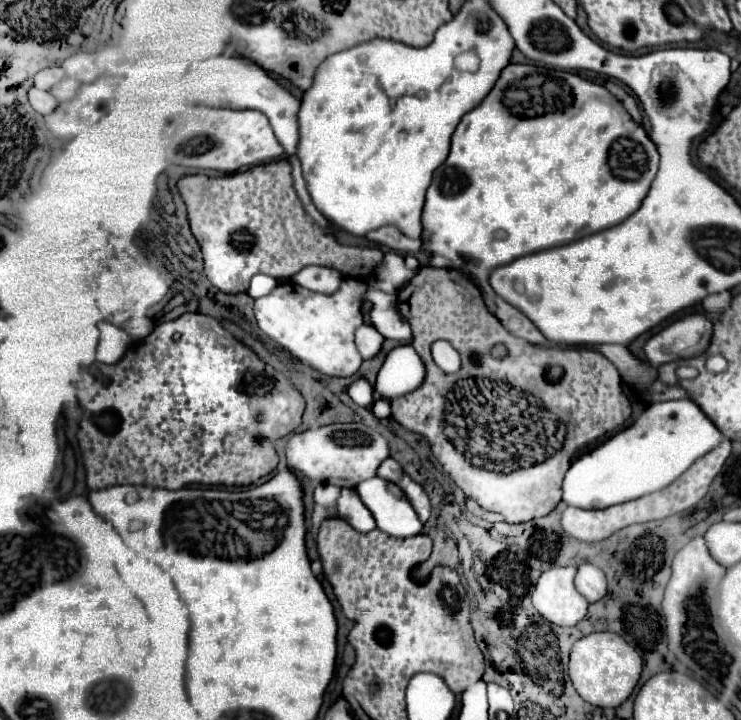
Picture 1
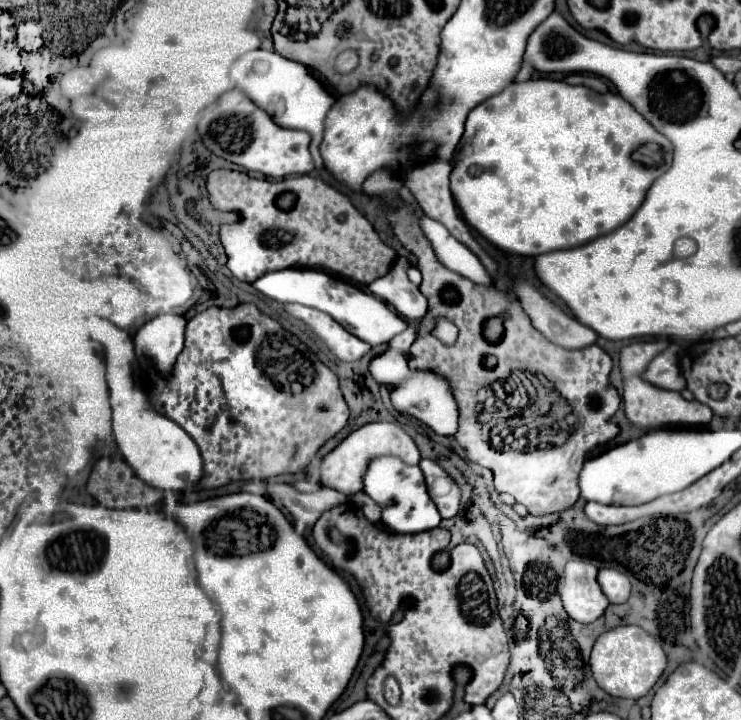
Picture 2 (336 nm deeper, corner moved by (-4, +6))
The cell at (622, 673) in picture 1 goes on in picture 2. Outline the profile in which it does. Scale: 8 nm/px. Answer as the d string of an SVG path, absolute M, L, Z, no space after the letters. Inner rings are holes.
M619 626L603 632L591 652L589 666L597 684L611 696L617 698L641 698L645 696L661 678L667 666L667 654L663 646L649 636L641 626Z

